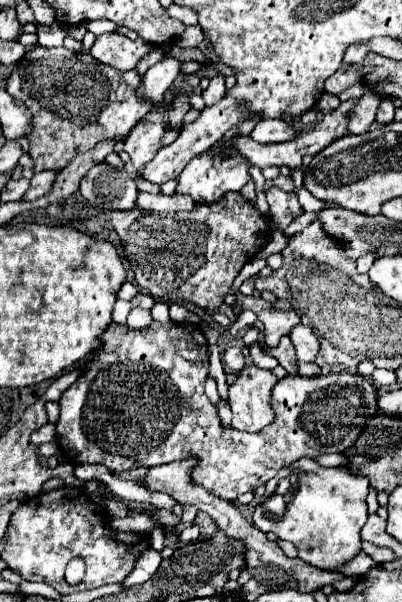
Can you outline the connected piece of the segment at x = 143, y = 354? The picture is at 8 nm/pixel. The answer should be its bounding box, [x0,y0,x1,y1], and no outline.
[57,321,377,501]

